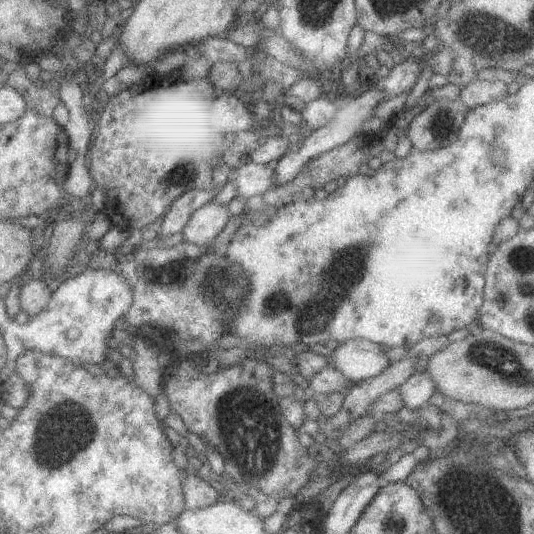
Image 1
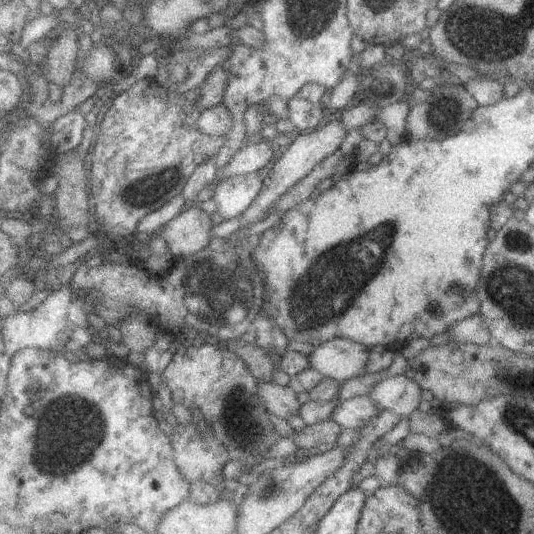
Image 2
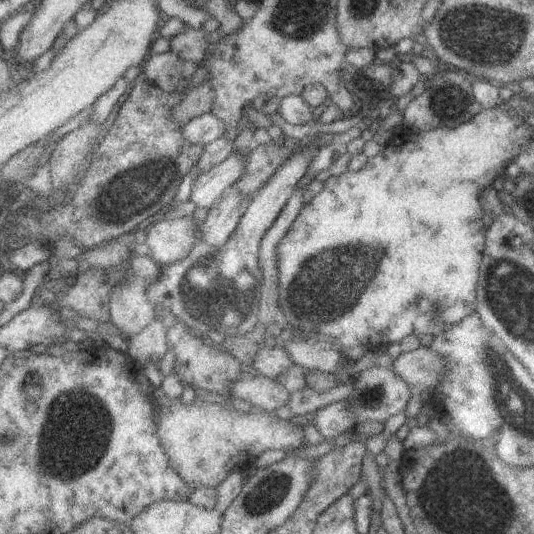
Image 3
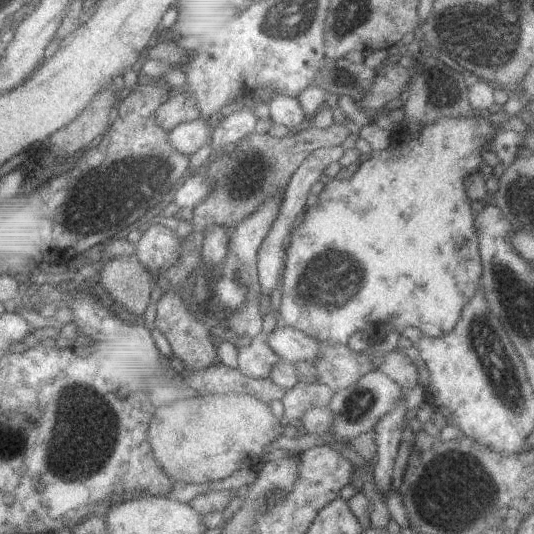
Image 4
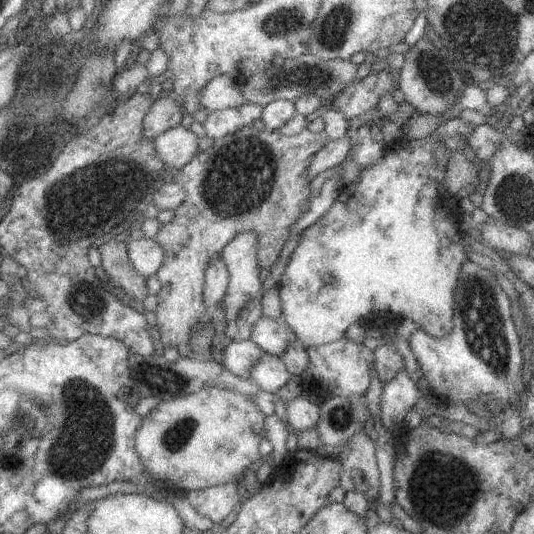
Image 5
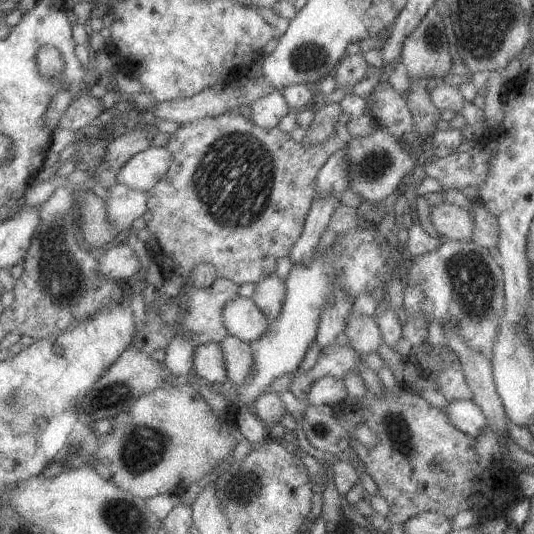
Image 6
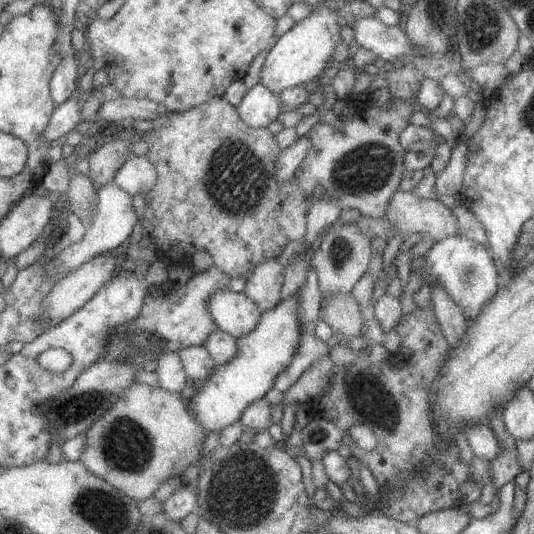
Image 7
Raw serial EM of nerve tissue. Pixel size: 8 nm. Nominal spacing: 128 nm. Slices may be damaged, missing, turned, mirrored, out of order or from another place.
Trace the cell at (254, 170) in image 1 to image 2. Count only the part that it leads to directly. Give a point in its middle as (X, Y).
(234, 196)

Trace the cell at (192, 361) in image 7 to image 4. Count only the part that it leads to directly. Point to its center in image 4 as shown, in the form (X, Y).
(256, 358)

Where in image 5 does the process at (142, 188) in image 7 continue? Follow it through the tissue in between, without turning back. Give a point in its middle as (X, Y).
(178, 147)

